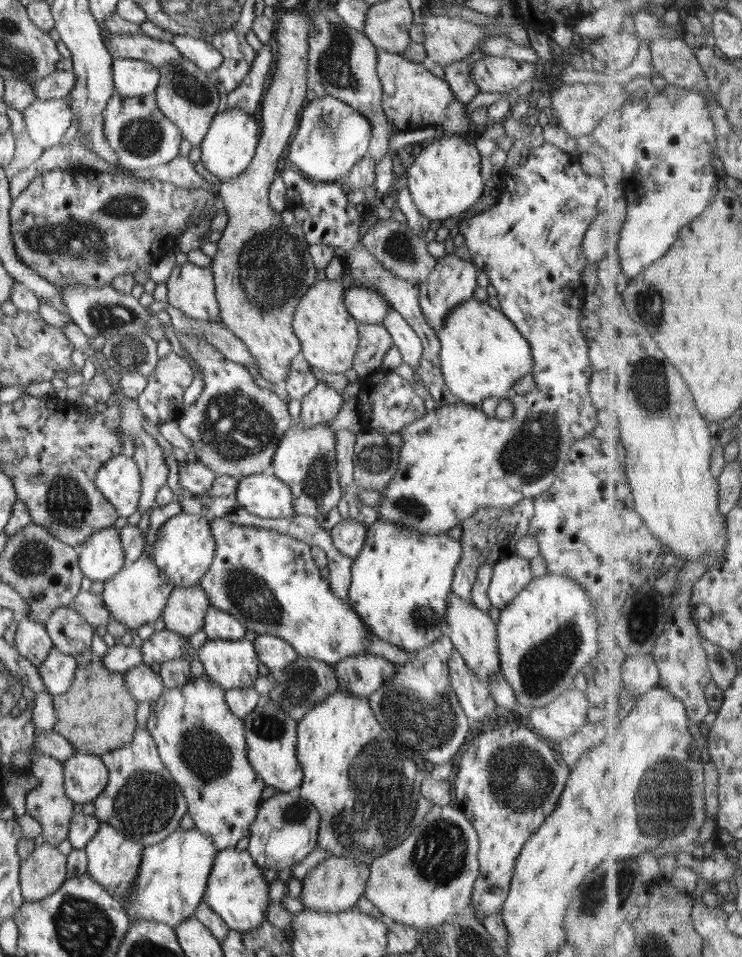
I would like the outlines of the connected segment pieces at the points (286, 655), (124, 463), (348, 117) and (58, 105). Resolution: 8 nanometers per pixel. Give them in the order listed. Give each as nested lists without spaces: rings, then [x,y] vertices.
[[[258,635],[254,646],[259,662],[262,662],[275,676],[284,671],[297,657],[297,652],[288,642],[272,635]]]
[[[117,455],[100,467],[95,483],[118,511],[118,518],[128,518],[139,510],[141,480],[142,475],[133,458]]]
[[[318,90],[317,96],[303,106],[296,136],[288,146],[287,160],[307,178],[342,183],[349,170],[369,152],[372,128],[371,120],[348,103]]]
[[[66,98],[36,99],[25,108],[25,121],[34,144],[47,150],[67,139],[73,130],[73,112]]]

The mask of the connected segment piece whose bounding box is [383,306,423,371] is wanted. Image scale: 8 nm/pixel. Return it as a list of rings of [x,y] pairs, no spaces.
[[[389,306],[383,325],[392,337],[393,344],[399,348],[403,361],[414,371],[420,364],[423,342],[416,331],[404,320],[404,317]]]

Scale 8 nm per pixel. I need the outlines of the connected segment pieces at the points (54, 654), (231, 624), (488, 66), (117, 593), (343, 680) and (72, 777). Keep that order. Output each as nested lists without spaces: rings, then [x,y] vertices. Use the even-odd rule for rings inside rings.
[[[53,646],[38,670],[47,692],[55,697],[70,688],[77,670],[77,662],[73,656],[64,654]]]
[[[209,607],[206,611],[203,630],[210,640],[240,640],[244,639],[247,628],[231,614]]]
[[[496,56],[480,59],[470,67],[471,78],[480,92],[516,91],[522,82],[536,80],[536,68],[528,62]]]
[[[140,556],[132,564],[125,564],[118,574],[104,581],[103,587],[101,599],[105,607],[113,614],[115,620],[126,624],[129,630],[136,630],[143,624],[153,624],[160,618],[170,593],[175,588],[166,573],[148,556]]]
[[[368,653],[350,656],[333,667],[338,689],[348,691],[358,698],[368,697],[390,683],[398,668],[385,658]]]
[[[76,753],[63,763],[66,794],[74,804],[94,802],[108,782],[108,767],[98,755]]]

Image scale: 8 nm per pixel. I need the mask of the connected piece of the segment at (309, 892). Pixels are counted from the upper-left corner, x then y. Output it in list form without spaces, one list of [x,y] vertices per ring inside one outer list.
[[[330,856],[312,869],[302,880],[300,901],[306,910],[314,912],[346,912],[357,906],[358,900],[364,894],[369,878],[369,866],[364,863],[354,862],[349,858]]]

